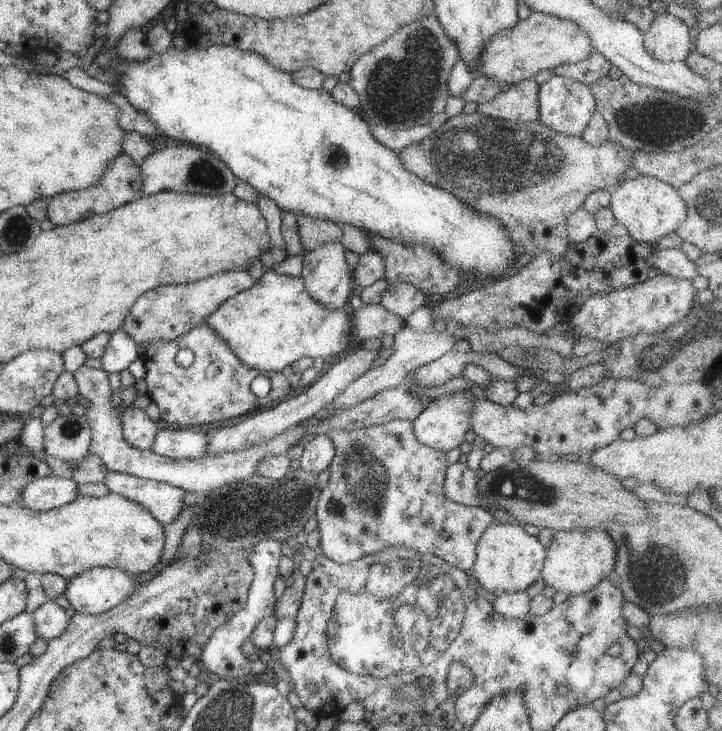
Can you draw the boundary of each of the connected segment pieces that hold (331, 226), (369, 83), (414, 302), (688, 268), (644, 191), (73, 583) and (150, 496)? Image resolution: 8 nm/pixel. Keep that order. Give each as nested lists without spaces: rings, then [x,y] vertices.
[[[296,214],[296,220],[298,222],[298,236],[300,236],[304,250],[314,250],[330,240],[334,240],[334,242],[342,240],[342,230],[335,222],[316,220],[316,218],[301,214]]]
[[[436,14],[416,20],[412,24],[404,24],[388,40],[384,40],[382,44],[361,56],[350,70],[349,83],[359,94],[358,111],[361,117],[372,126],[385,126],[392,130],[406,130],[414,126],[428,125],[434,114],[444,112],[450,97],[447,81],[458,58],[458,47],[453,40],[450,40]]]
[[[397,282],[388,283],[384,294],[382,294],[381,305],[388,312],[397,314],[400,318],[405,319],[414,310],[429,302],[424,293],[413,284]]]
[[[654,247],[652,254],[648,256],[648,262],[652,264],[655,272],[674,275],[676,278],[693,280],[699,275],[696,264],[682,249],[659,250]]]
[[[640,175],[636,179],[626,179],[610,190],[612,200],[609,209],[636,242],[655,243],[674,232],[687,216],[687,204],[673,186],[657,178]]]
[[[90,568],[86,572],[68,579],[64,596],[66,596],[73,610],[77,613],[87,615],[98,614],[110,610],[110,608],[116,606],[116,604],[120,604],[120,602],[124,602],[135,590],[134,580],[134,574],[118,570],[117,568]]]
[[[108,471],[104,476],[110,493],[126,496],[147,508],[160,524],[171,524],[185,508],[185,490],[160,481],[143,479],[118,471]]]

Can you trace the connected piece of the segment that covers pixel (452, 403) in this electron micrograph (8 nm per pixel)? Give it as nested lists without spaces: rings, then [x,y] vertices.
[[[458,391],[430,402],[412,421],[416,440],[430,448],[447,453],[466,441],[465,434],[471,429],[470,416],[474,410],[473,391]]]

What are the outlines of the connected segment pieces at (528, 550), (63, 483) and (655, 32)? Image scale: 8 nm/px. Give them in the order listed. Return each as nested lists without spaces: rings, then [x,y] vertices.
[[[493,522],[480,537],[472,568],[464,573],[476,578],[481,589],[492,591],[497,596],[525,591],[541,578],[546,555],[547,548],[537,537],[529,535],[522,524]]]
[[[56,475],[47,476],[31,482],[24,488],[20,502],[10,506],[22,506],[30,510],[47,511],[70,504],[80,497],[78,484],[74,479],[64,479]]]
[[[662,12],[645,31],[644,46],[660,62],[684,62],[692,48],[690,29],[682,19]]]

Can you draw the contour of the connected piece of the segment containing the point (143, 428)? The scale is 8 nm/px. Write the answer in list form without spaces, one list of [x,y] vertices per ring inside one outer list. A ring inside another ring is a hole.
[[[134,406],[123,409],[121,413],[121,431],[124,440],[140,450],[150,450],[158,428],[156,421],[152,420],[144,410]]]

